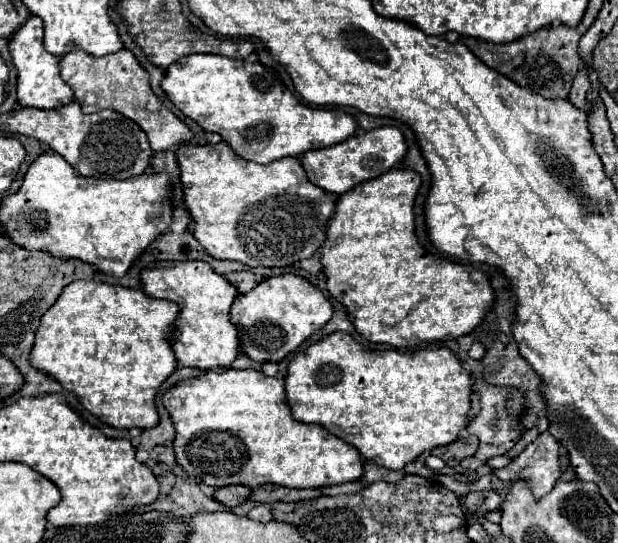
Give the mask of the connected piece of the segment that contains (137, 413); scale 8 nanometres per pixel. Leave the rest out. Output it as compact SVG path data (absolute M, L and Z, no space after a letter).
M75 280L57 298L57 302L43 314L35 332L35 344L29 362L53 376L65 390L73 392L79 402L95 414L101 422L113 428L153 428L159 422L155 410L155 394L163 380L177 368L171 350L169 332L175 326L179 306L171 300L153 300L141 290L123 286L109 286L95 280Z

